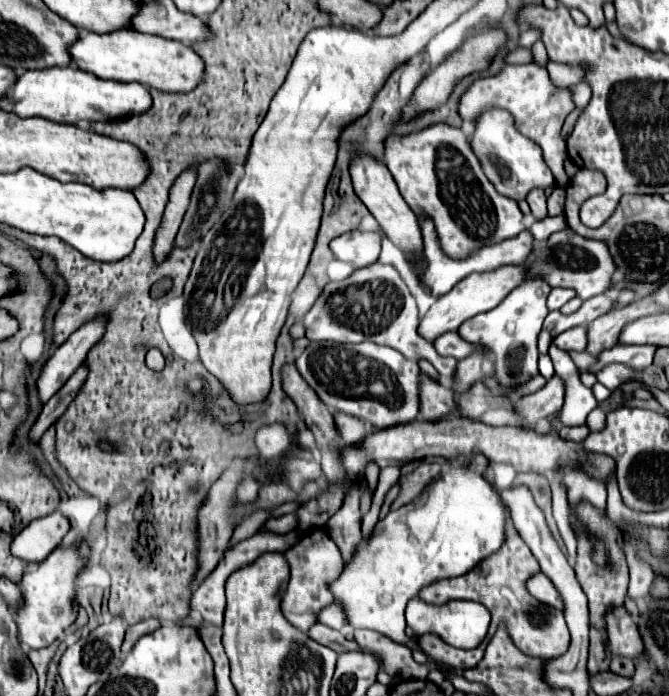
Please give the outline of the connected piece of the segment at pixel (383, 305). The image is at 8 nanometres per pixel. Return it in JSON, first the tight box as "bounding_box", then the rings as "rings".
{"bounding_box":[302,263,458,379],"rings":[[[372,263],[368,267],[354,271],[344,281],[328,283],[322,295],[312,305],[312,309],[304,313],[302,325],[306,329],[306,339],[310,341],[336,341],[336,343],[374,341],[378,345],[388,345],[400,351],[410,361],[428,359],[436,367],[440,379],[452,379],[456,373],[458,361],[436,355],[432,343],[418,335],[416,301],[392,265]]]}

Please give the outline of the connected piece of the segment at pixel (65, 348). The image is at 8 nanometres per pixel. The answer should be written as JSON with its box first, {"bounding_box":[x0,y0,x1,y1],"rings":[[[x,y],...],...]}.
{"bounding_box":[36,319,104,403],"rings":[[[94,319],[80,327],[76,333],[72,333],[64,345],[60,345],[52,357],[44,363],[40,377],[36,381],[36,391],[40,403],[46,403],[52,395],[58,393],[58,389],[72,377],[72,373],[82,365],[86,359],[86,353],[90,347],[102,337],[104,333],[104,321]]]}

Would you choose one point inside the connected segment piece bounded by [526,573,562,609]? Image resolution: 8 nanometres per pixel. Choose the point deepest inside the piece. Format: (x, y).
(541, 587)

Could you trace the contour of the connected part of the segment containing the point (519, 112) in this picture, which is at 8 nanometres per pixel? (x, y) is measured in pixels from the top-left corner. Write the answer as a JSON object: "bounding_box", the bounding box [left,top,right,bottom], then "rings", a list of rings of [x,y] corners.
{"bounding_box":[458,65,574,187],"rings":[[[504,65],[498,75],[478,77],[460,97],[458,113],[463,121],[461,129],[469,137],[474,133],[474,117],[480,115],[484,107],[508,109],[514,115],[515,127],[528,139],[532,139],[544,153],[546,165],[552,169],[556,185],[564,187],[568,175],[564,171],[564,161],[568,157],[566,141],[560,135],[566,115],[574,109],[568,89],[556,89],[548,77],[548,71],[538,65]]]}

